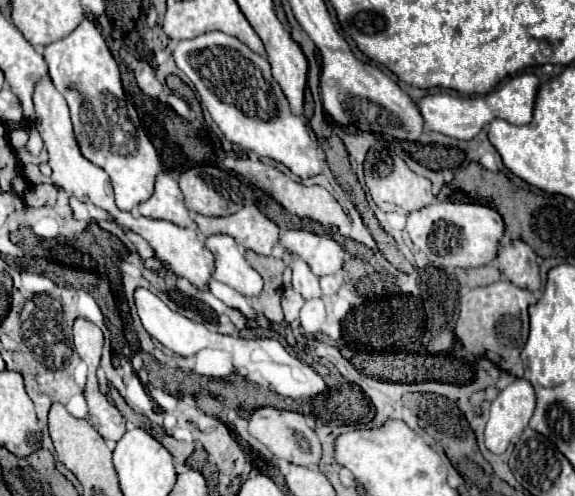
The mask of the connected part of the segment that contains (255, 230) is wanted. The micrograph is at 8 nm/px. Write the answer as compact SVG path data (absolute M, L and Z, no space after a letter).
M248 203L240 211L226 217L196 215L196 223L204 235L230 235L244 249L252 249L260 255L270 255L280 241L278 227L266 215L262 215L262 211L254 203Z

